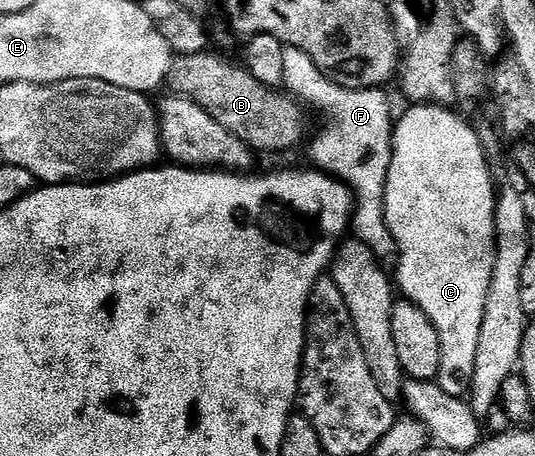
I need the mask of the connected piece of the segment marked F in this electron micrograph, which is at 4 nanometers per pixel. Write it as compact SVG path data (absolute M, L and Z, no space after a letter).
M283 47L284 72L282 83L285 91L293 96L295 100L311 109L319 108L327 116L326 125L318 132L314 141L311 139L310 160L315 169L334 177L335 180L346 185L350 189L356 203L352 217L353 235L364 246L368 246L378 256L383 266L394 266L398 262L398 247L390 228L386 225L386 183L388 182L388 170L394 153L394 126L396 116L390 113L390 100L385 96L382 88L345 88L336 82L332 82L304 54L304 50Z

